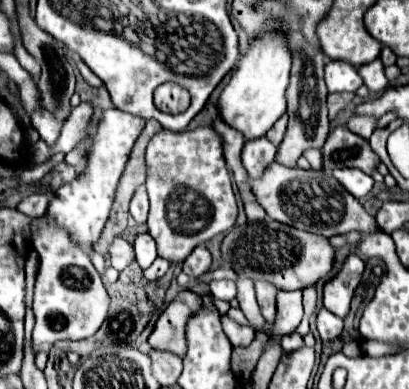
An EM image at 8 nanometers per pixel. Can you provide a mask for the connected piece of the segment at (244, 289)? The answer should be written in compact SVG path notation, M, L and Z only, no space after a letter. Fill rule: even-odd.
M238 277L236 287L238 287L236 299L238 299L238 303L240 303L242 313L246 315L246 319L250 321L250 325L252 325L252 327L256 327L256 329L260 331L260 327L262 327L266 321L260 317L260 309L258 309L256 295L254 295L254 283L252 283L252 281L248 281L248 279Z

